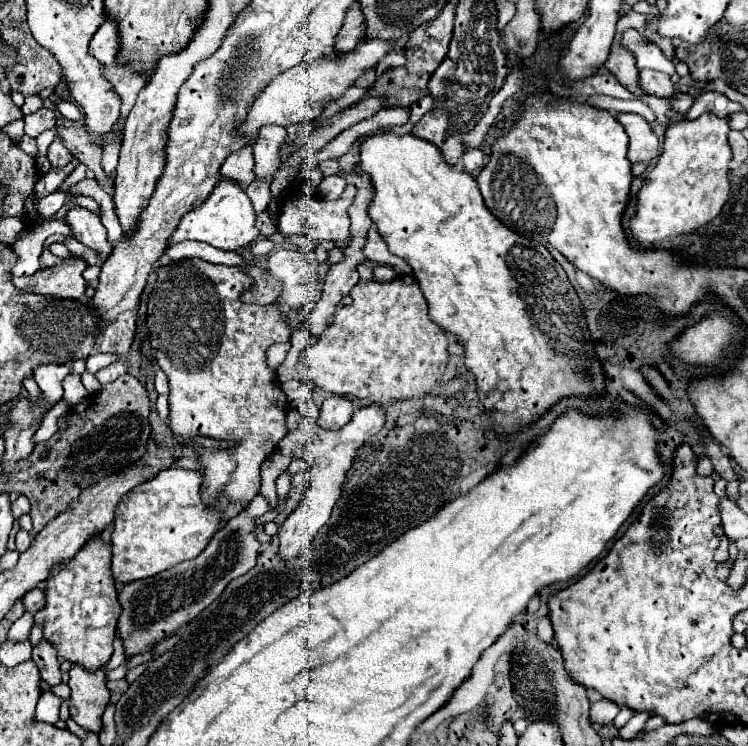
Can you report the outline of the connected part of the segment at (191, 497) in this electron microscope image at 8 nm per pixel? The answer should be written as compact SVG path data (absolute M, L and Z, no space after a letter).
M165 468L121 498L115 510L115 530L111 534L111 574L115 582L127 584L139 578L151 578L179 562L191 560L209 544L215 534L215 516L203 506L199 492L199 472Z

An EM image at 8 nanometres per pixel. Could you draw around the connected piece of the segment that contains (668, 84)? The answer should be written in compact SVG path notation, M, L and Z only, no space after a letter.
M641 70L639 72L639 86L647 94L655 96L673 96L673 82L671 76L657 70Z

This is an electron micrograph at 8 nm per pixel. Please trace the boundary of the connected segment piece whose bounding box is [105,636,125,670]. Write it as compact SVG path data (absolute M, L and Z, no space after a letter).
M119 636L115 638L113 646L115 646L115 652L113 652L111 660L107 662L105 670L115 670L115 668L119 668L119 666L125 662L125 652L123 652L123 646L121 646L121 638L119 638Z

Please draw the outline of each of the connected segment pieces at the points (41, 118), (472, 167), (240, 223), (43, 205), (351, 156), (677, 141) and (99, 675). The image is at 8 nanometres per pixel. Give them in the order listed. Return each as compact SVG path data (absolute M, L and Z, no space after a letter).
M41 108L29 116L25 116L25 134L31 138L37 138L41 132L55 126L55 114L49 108Z
M467 150L461 160L463 160L463 168L465 168L469 174L477 174L477 172L485 166L487 156L485 156L481 150Z
M221 178L219 184L209 194L209 198L181 218L177 230L167 240L167 246L183 240L199 240L219 250L237 250L249 246L257 236L259 230L255 228L255 210L251 206L249 196L233 178Z
M65 190L65 192L53 192L53 194L49 194L49 196L45 196L45 198L41 198L39 200L39 214L45 218L45 220L49 220L61 206L63 206L63 200L65 200L65 194L67 194L69 190Z
M357 142L351 146L351 150L347 154L343 154L339 158L339 166L343 172L351 172L355 168L355 164L357 164Z
M703 114L697 120L681 120L667 128L665 142L663 142L663 154L659 156L657 166L649 172L651 178L645 178L643 188L637 192L637 206L635 214L629 220L631 236L641 246L653 246L655 242L663 238L675 238L693 234L707 222L711 222L723 208L729 196L729 160L731 160L731 148L727 142L727 118L717 118L715 114Z
M73 664L69 670L69 688L71 688L71 718L87 728L101 730L101 714L109 702L111 692L105 686L103 668L87 670L79 664Z

